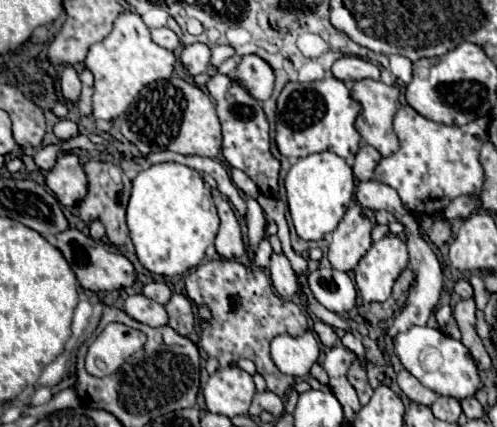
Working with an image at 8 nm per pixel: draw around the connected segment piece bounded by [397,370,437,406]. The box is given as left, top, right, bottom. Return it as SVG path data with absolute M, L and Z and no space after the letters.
M401 370L397 374L397 384L399 388L403 390L403 394L411 400L411 402L417 402L417 404L425 404L425 406L431 406L435 400L437 400L437 394L425 386L421 386L417 382L417 378L413 374L409 374L407 370Z

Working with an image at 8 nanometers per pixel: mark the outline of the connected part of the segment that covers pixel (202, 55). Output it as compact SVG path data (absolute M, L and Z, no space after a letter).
M191 44L191 46L185 46L181 50L181 62L183 66L189 70L191 76L197 76L197 74L203 74L209 70L211 66L211 48L207 44Z

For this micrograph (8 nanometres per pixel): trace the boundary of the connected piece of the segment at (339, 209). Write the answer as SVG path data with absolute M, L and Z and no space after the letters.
M317 152L309 154L305 158L299 158L287 178L285 178L285 188L287 188L287 200L289 200L289 212L293 216L293 224L297 234L303 240L321 240L325 234L333 232L343 218L353 190L353 170L341 156L333 152Z

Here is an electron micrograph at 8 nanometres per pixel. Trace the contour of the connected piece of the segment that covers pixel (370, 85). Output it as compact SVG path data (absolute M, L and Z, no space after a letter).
M359 80L353 84L351 92L363 106L363 112L357 118L361 138L377 148L381 156L397 152L399 140L393 132L393 116L397 114L399 88L387 86L381 80Z

